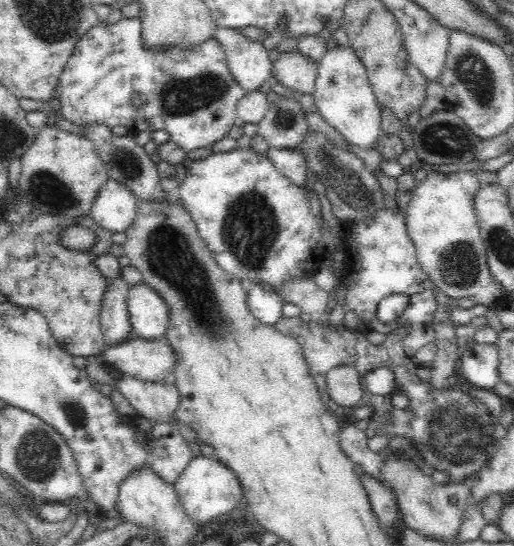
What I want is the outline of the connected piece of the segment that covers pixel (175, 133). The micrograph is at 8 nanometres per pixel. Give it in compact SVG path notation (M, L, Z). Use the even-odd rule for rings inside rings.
M138 17L119 19L115 25L100 23L85 33L60 75L58 100L61 116L85 130L97 125L105 125L110 129L126 127L130 134L165 130L169 140L187 154L201 147L211 148L216 141L224 139L234 126L236 107L245 91L233 79L226 63L225 51L218 41L209 38L207 43L193 51L169 49L156 53L143 50L141 36L141 21ZM133 93L143 93L145 104L141 109L131 104Z

